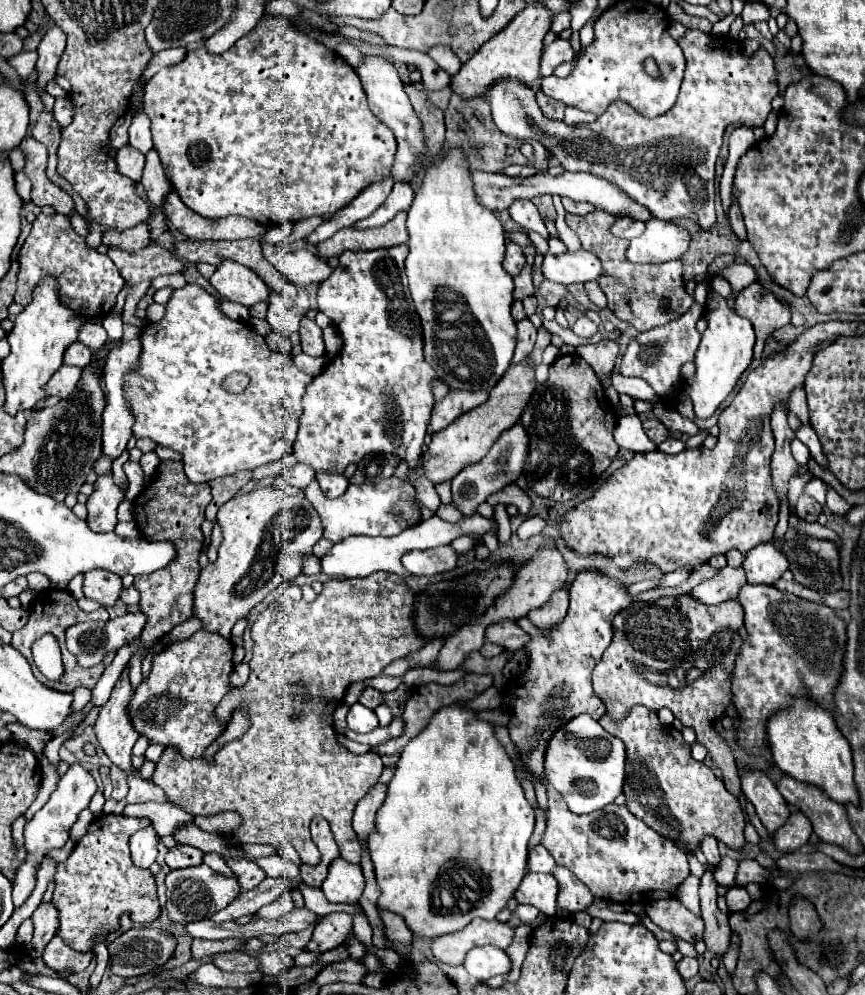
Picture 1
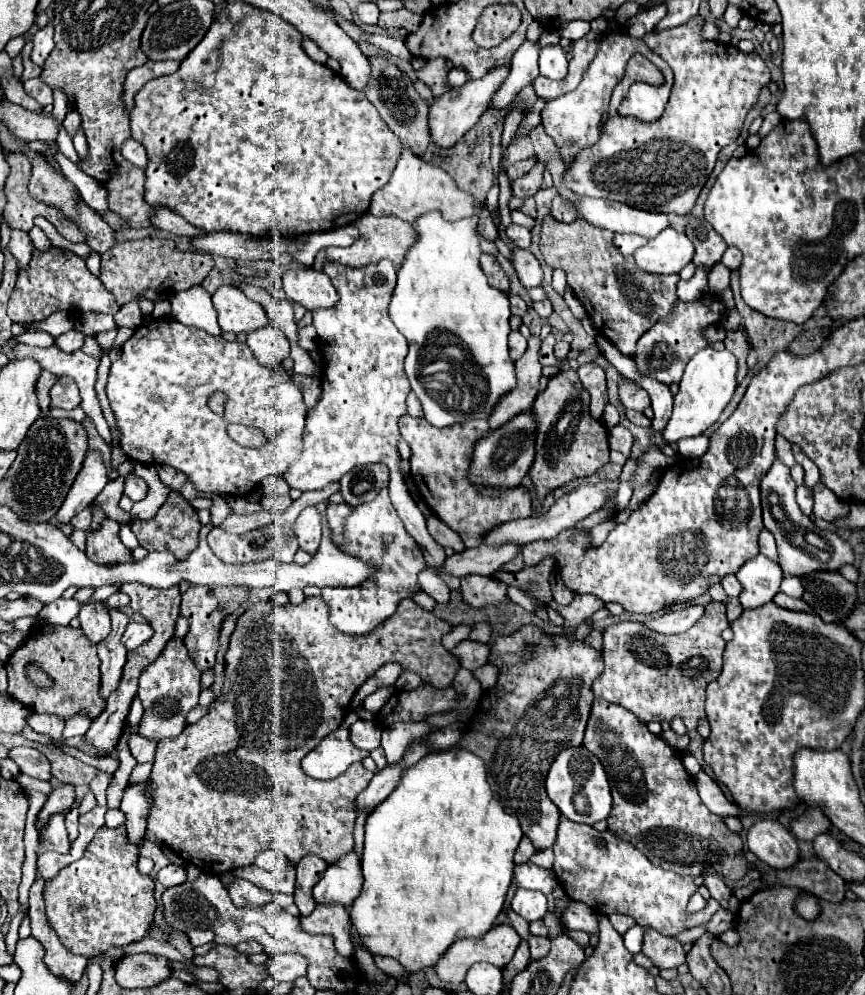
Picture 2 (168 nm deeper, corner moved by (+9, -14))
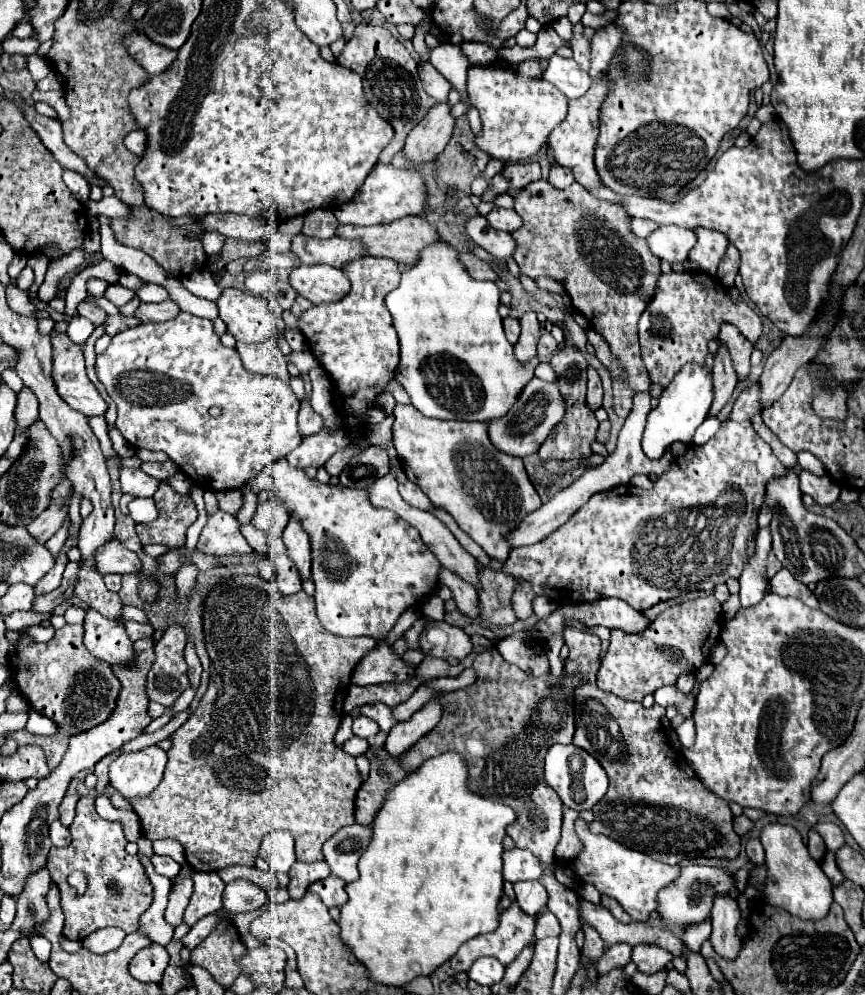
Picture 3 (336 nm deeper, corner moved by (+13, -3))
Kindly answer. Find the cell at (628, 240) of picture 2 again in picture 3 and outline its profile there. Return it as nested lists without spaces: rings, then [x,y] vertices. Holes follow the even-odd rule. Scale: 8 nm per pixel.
[[[633,219],[631,221],[631,231],[637,235],[637,237],[647,237],[651,235],[659,225],[653,223],[651,219]]]

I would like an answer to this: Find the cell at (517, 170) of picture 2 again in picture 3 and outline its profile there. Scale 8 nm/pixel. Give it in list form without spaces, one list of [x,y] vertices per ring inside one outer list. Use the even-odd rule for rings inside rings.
[[[501,173],[499,175],[495,175],[491,181],[489,181],[489,185],[487,185],[487,191],[481,195],[481,201],[493,201],[499,193],[505,193],[509,189],[509,185],[507,185],[507,181],[501,177]]]

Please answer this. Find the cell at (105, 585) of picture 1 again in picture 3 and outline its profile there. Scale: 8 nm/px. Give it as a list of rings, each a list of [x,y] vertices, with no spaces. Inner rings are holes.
[[[89,609],[85,617],[85,647],[97,657],[109,663],[111,667],[133,667],[135,665],[135,651],[133,651],[133,641],[127,637],[125,627],[119,621],[105,619],[99,611]]]

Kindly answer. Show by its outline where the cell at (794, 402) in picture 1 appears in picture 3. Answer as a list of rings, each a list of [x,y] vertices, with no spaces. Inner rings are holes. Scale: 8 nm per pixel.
[[[803,451],[803,453],[797,453],[797,457],[799,457],[799,465],[801,465],[803,469],[807,469],[807,471],[811,471],[811,473],[815,473],[815,475],[823,475],[823,473],[825,473],[823,463],[821,463],[815,455]]]

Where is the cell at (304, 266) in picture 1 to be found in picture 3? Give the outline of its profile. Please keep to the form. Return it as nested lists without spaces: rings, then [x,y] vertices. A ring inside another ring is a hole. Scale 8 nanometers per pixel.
[[[299,265],[291,271],[291,287],[311,303],[333,303],[349,293],[349,279],[331,265]]]

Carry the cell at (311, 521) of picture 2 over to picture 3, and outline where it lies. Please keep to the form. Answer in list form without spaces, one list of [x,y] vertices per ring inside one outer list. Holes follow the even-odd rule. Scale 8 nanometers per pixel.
[[[291,519],[289,525],[283,531],[283,543],[287,547],[287,557],[295,563],[301,581],[309,579],[311,575],[311,549],[309,549],[309,537],[301,529],[299,519]]]

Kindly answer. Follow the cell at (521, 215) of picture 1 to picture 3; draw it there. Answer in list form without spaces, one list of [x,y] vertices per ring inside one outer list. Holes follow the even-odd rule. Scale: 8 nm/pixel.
[[[493,207],[487,215],[487,221],[491,223],[491,227],[495,227],[499,231],[507,231],[507,233],[513,233],[521,227],[521,217],[515,213],[515,209]]]

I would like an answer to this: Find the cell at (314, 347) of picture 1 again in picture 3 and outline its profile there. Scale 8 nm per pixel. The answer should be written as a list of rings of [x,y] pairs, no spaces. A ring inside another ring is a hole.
[[[303,401],[301,411],[299,411],[299,433],[301,435],[315,435],[315,431],[321,429],[321,427],[323,427],[321,415],[317,415],[313,411],[309,401]]]

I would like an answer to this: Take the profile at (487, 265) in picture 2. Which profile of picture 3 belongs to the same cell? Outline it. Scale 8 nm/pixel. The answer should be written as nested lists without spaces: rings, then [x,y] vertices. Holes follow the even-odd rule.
[[[463,253],[459,259],[461,259],[465,271],[469,271],[469,275],[473,275],[473,279],[477,279],[477,281],[495,281],[497,279],[497,273],[485,261],[477,259],[473,253]]]

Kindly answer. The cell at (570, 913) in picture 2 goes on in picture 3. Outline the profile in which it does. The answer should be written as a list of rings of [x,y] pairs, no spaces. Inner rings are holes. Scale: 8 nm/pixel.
[[[589,901],[581,903],[581,913],[599,931],[605,947],[611,947],[615,943],[627,943],[631,947],[635,947],[637,943],[649,943],[649,945],[665,947],[667,951],[671,951],[673,957],[681,957],[687,961],[689,949],[687,949],[685,941],[675,933],[663,931],[657,925],[651,925],[649,921],[621,923],[611,915],[611,911],[607,907],[593,905]]]

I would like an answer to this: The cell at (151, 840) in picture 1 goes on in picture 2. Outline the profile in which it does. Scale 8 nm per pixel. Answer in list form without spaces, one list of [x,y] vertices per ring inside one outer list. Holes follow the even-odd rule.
[[[149,780],[137,784],[137,786],[127,786],[123,800],[121,800],[121,810],[127,814],[127,838],[129,842],[133,842],[135,846],[139,846],[139,842],[145,836],[145,824],[147,824],[147,814],[149,814],[149,802],[145,796],[145,788],[149,786]]]

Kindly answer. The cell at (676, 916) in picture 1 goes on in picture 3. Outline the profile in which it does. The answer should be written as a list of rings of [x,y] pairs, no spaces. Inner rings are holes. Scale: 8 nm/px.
[[[635,945],[631,951],[631,961],[645,975],[653,975],[671,961],[671,953],[655,945]]]

